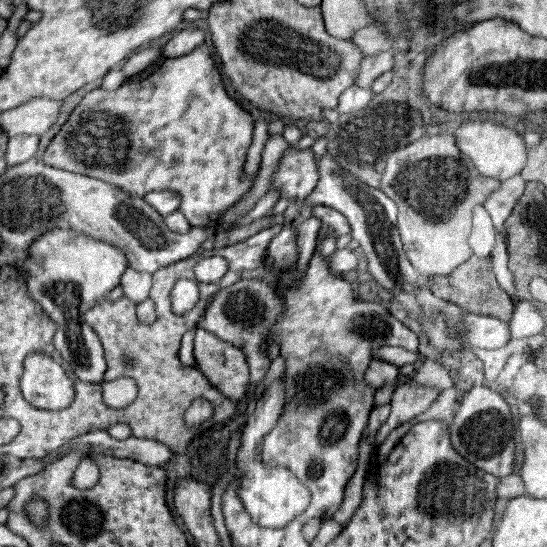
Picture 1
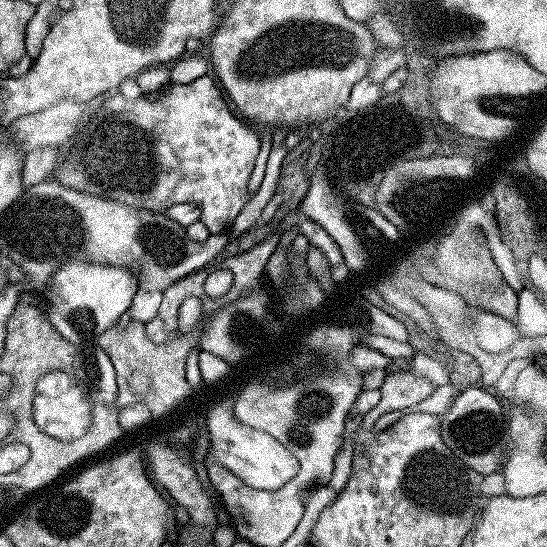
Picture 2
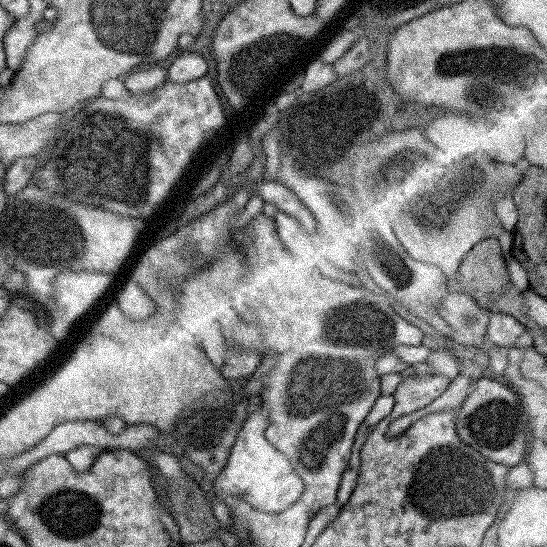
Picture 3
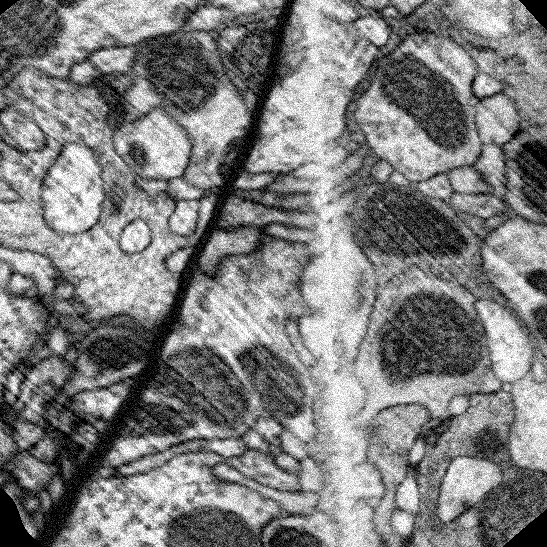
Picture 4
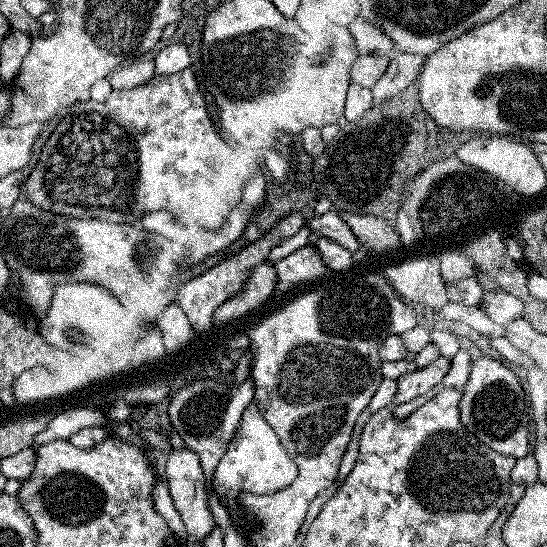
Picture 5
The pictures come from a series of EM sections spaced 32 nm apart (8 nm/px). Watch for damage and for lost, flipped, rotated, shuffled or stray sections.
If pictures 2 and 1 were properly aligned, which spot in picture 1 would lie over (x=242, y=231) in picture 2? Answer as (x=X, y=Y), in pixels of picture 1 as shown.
(x=232, y=224)

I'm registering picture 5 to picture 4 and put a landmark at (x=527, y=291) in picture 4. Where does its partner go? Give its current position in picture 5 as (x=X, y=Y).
(x=483, y=104)

